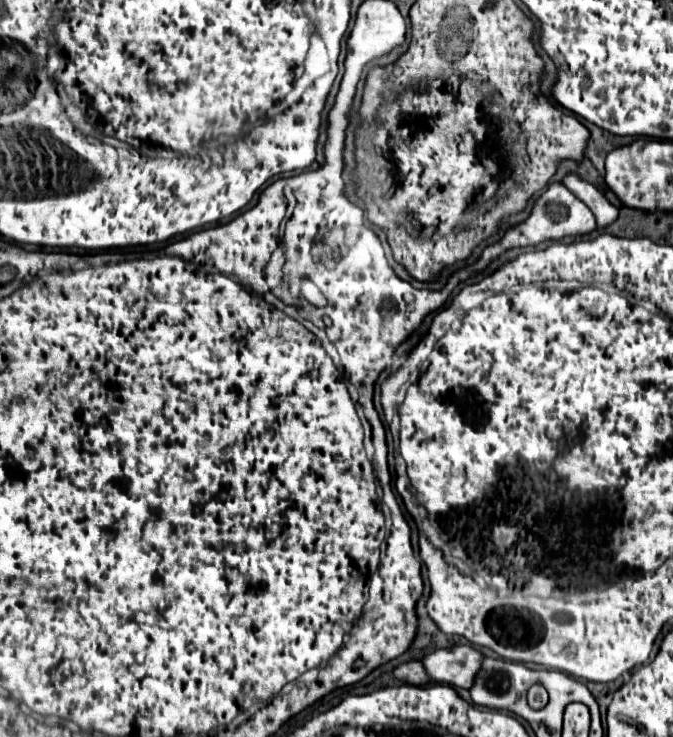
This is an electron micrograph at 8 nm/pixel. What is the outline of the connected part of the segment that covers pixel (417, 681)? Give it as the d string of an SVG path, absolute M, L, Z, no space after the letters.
M411 660L411 662L403 662L399 664L397 668L393 668L393 676L401 682L407 682L407 684L413 684L413 686L425 686L429 682L425 670L421 664L417 664L417 660Z

